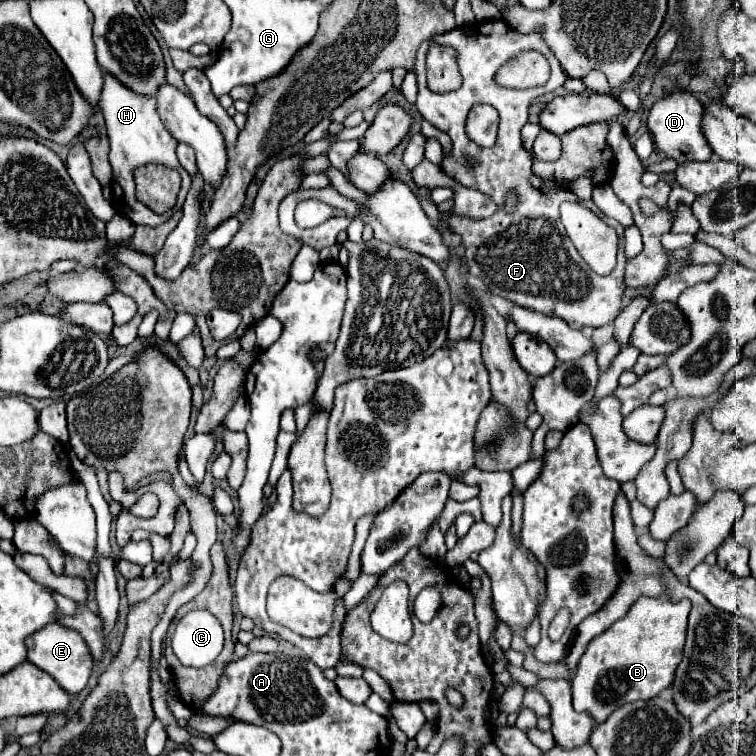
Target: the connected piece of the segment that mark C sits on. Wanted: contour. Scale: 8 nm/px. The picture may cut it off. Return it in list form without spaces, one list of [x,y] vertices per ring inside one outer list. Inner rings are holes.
[[[194,610],[180,618],[172,636],[172,648],[184,666],[206,666],[222,650],[220,622],[206,610]]]

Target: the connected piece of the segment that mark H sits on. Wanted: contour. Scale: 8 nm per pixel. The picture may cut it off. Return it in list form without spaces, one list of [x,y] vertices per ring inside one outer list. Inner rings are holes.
[[[104,74],[104,88],[98,100],[98,108],[106,120],[108,138],[110,138],[110,164],[114,168],[114,180],[112,180],[112,206],[116,212],[126,216],[134,224],[146,224],[146,226],[160,226],[164,224],[176,210],[182,210],[186,192],[190,188],[190,174],[180,166],[176,158],[176,140],[166,132],[162,126],[158,112],[156,112],[156,98],[142,98],[142,94],[134,94],[134,90],[126,90],[118,78],[110,78],[110,74]],[[142,130],[150,130],[148,134],[142,134]],[[150,162],[166,164],[180,172],[182,176],[182,188],[178,194],[176,206],[166,214],[152,212],[146,204],[138,202],[135,196],[135,182],[133,172],[135,169]]]

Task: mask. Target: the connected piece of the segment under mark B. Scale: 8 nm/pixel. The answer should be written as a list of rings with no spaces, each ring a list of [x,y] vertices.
[[[640,596],[628,614],[596,636],[582,654],[572,674],[574,710],[588,710],[594,722],[602,722],[618,706],[634,700],[650,700],[668,688],[682,660],[690,606],[690,600],[670,602],[666,596]]]

